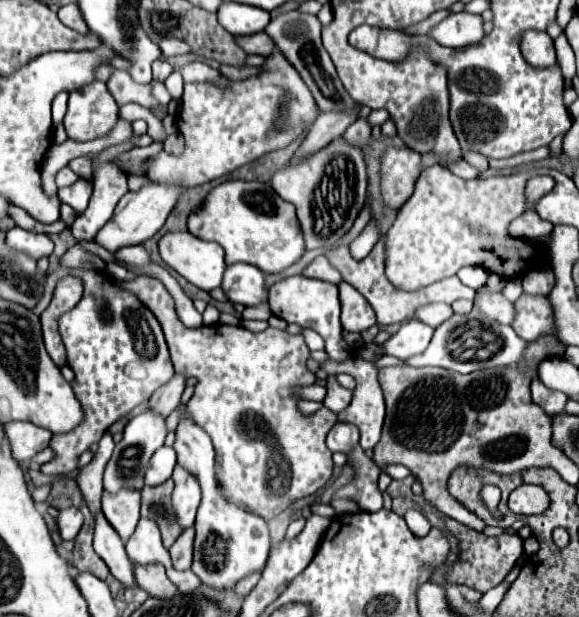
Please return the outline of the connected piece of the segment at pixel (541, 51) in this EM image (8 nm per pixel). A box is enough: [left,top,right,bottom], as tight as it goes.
[519,31,557,67]

